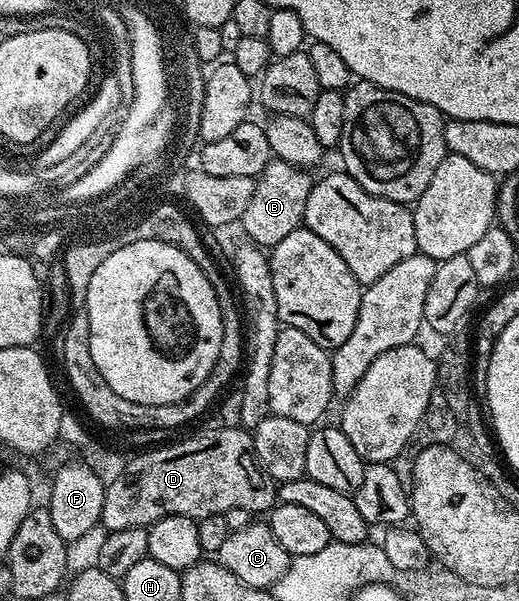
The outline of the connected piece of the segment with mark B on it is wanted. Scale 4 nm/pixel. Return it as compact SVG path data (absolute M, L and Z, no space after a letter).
M275 157L268 160L260 171L254 193L250 197L250 205L246 205L246 213L242 220L244 231L253 244L264 249L275 247L282 237L290 237L302 226L306 213L306 197L310 197L310 189L314 182L313 176L307 170L290 165Z

